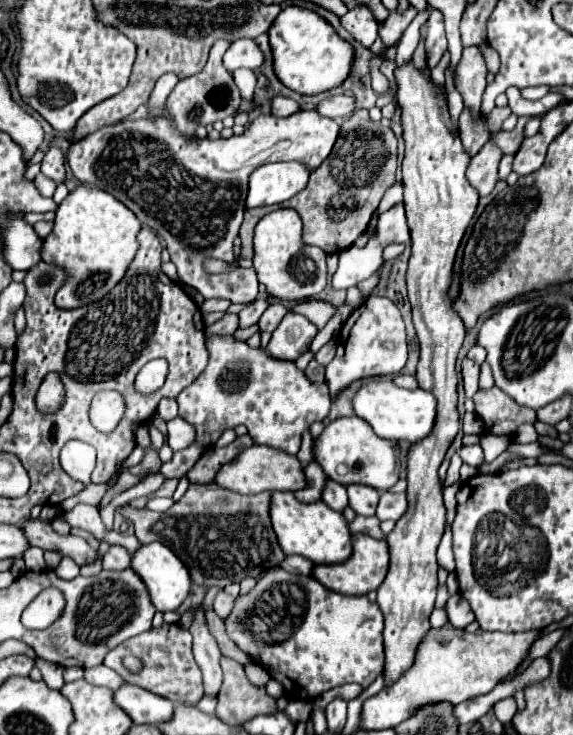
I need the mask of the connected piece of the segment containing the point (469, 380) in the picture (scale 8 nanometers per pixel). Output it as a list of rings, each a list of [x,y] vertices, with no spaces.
[[[468,358],[462,360],[462,380],[464,380],[464,391],[466,398],[472,398],[478,390],[478,372],[480,366]]]

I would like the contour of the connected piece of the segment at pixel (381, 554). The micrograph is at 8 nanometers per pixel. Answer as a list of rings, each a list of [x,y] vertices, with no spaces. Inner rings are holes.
[[[354,534],[352,536],[352,548],[354,548],[352,558],[348,558],[342,564],[314,566],[314,578],[318,578],[318,582],[322,582],[328,590],[348,594],[348,596],[364,596],[368,592],[378,590],[378,586],[382,584],[382,580],[388,574],[388,566],[390,566],[388,542],[370,538],[366,534]]]

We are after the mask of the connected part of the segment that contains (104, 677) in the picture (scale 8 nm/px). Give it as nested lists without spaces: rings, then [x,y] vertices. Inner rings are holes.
[[[106,666],[84,670],[84,680],[94,686],[106,686],[110,690],[118,690],[120,686],[124,686],[124,678],[120,674],[114,674],[114,670]]]

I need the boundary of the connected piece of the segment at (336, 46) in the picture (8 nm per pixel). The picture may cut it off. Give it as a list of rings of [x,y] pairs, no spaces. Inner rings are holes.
[[[286,6],[268,30],[274,70],[284,86],[298,94],[320,94],[332,88],[340,88],[352,72],[354,48],[350,42],[340,38],[334,28],[314,10],[302,6]]]

